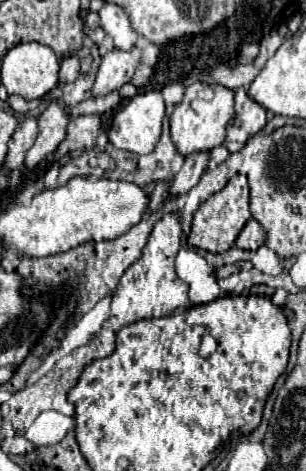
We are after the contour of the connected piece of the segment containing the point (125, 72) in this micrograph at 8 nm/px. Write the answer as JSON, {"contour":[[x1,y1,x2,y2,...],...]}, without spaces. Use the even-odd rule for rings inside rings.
{"contour":[[135,46,131,50,109,50,97,70,97,80,93,84,93,96,105,96,113,90,119,90,125,82,131,80,133,72,141,62,141,50]]}

